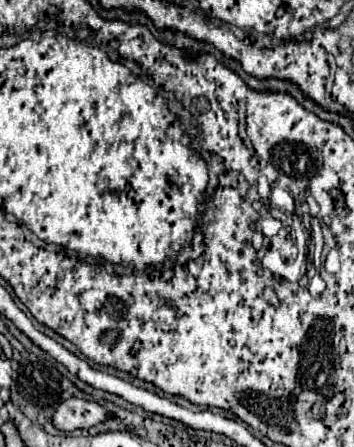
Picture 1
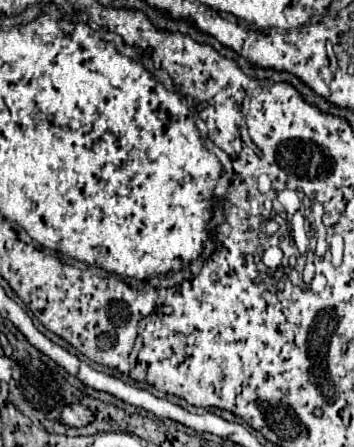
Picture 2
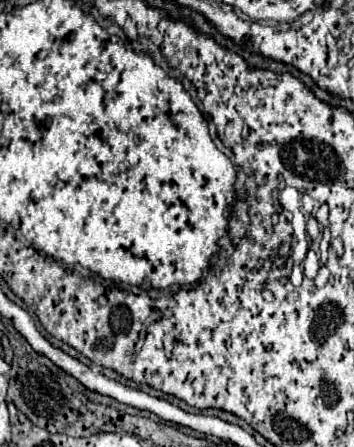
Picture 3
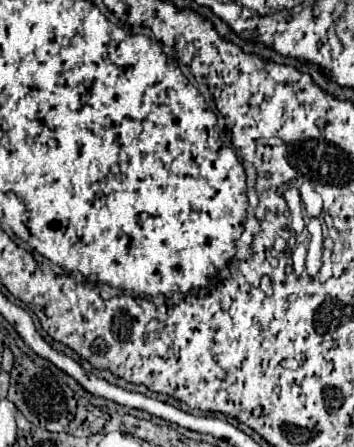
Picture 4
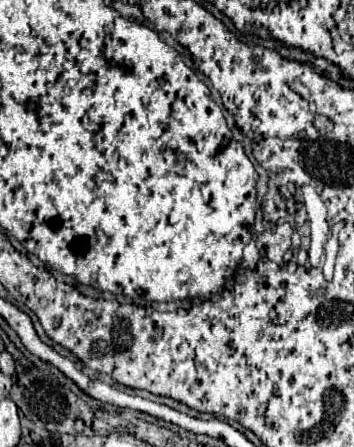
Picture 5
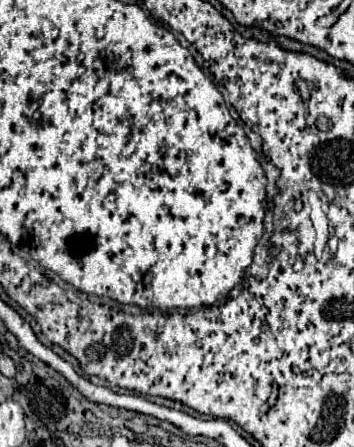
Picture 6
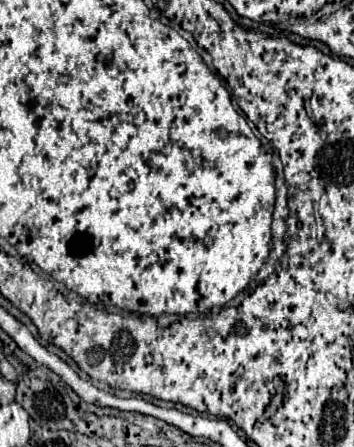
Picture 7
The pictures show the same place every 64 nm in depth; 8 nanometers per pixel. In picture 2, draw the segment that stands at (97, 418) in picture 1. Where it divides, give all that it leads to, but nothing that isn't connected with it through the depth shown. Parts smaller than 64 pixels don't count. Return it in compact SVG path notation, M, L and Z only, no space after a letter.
M78 404L66 406L62 412L62 422L68 426L86 426L92 420L94 420L94 412L90 408L84 408Z

